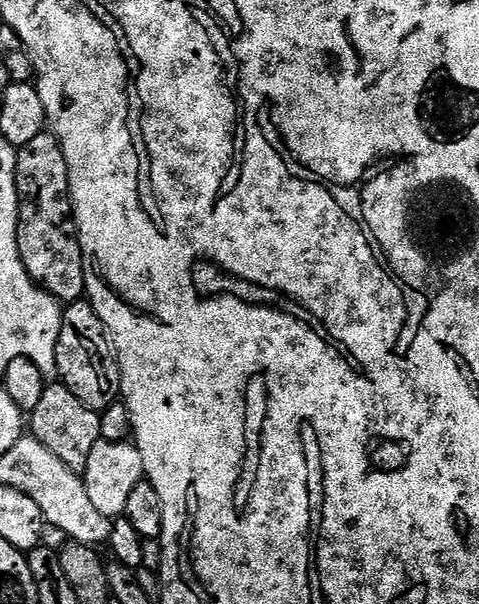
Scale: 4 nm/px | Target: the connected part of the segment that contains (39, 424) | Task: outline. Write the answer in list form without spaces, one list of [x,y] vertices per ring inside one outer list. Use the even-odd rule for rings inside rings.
[[[60,384],[46,385],[43,396],[39,396],[39,404],[33,409],[33,413],[28,415],[27,426],[31,429],[31,436],[55,460],[59,460],[65,465],[65,469],[74,472],[84,471],[87,464],[87,456],[91,456],[91,448],[101,441],[99,424],[101,415],[96,410],[89,410],[80,402],[71,396],[67,387]]]

